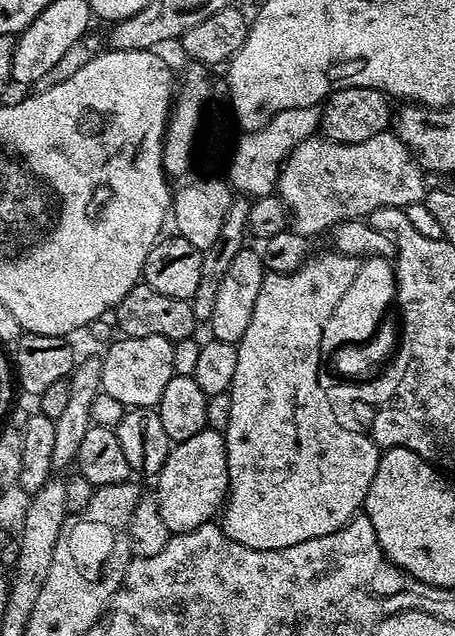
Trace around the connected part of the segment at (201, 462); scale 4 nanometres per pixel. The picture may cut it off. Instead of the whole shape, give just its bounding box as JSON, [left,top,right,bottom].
[154,428,228,534]

